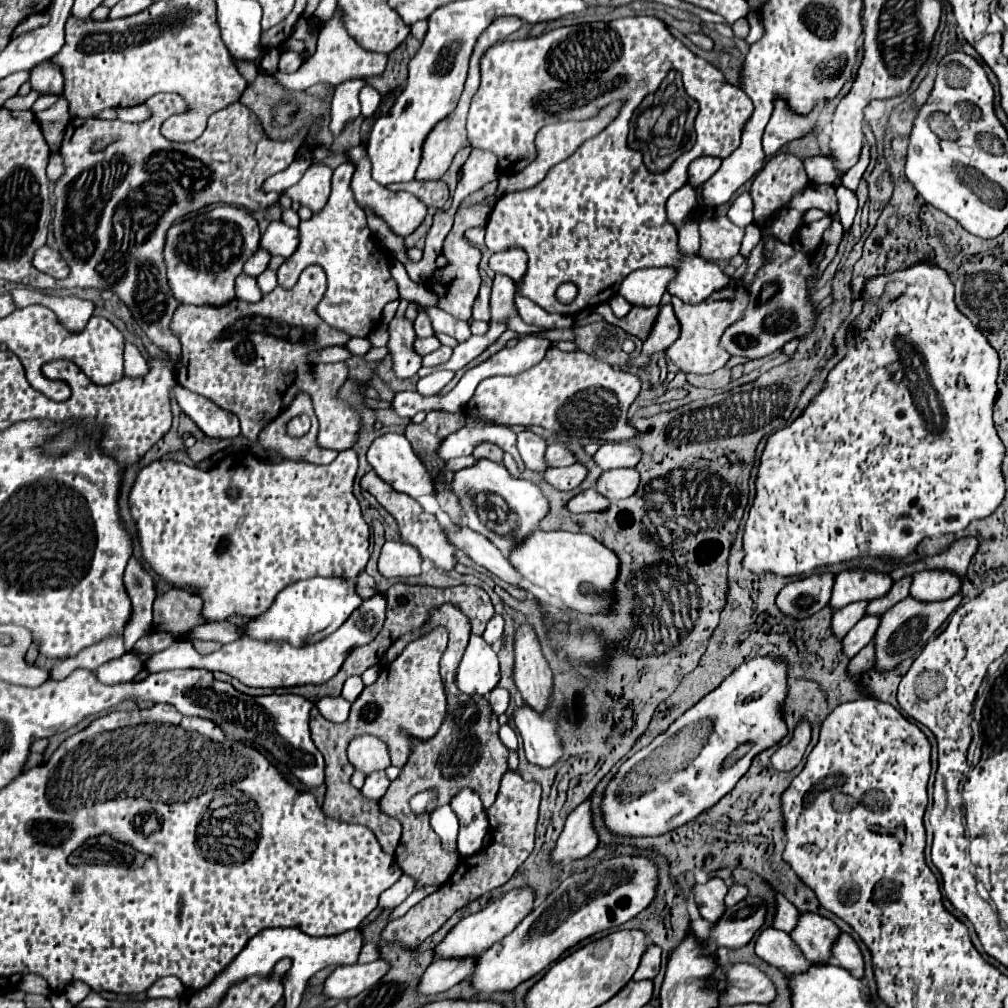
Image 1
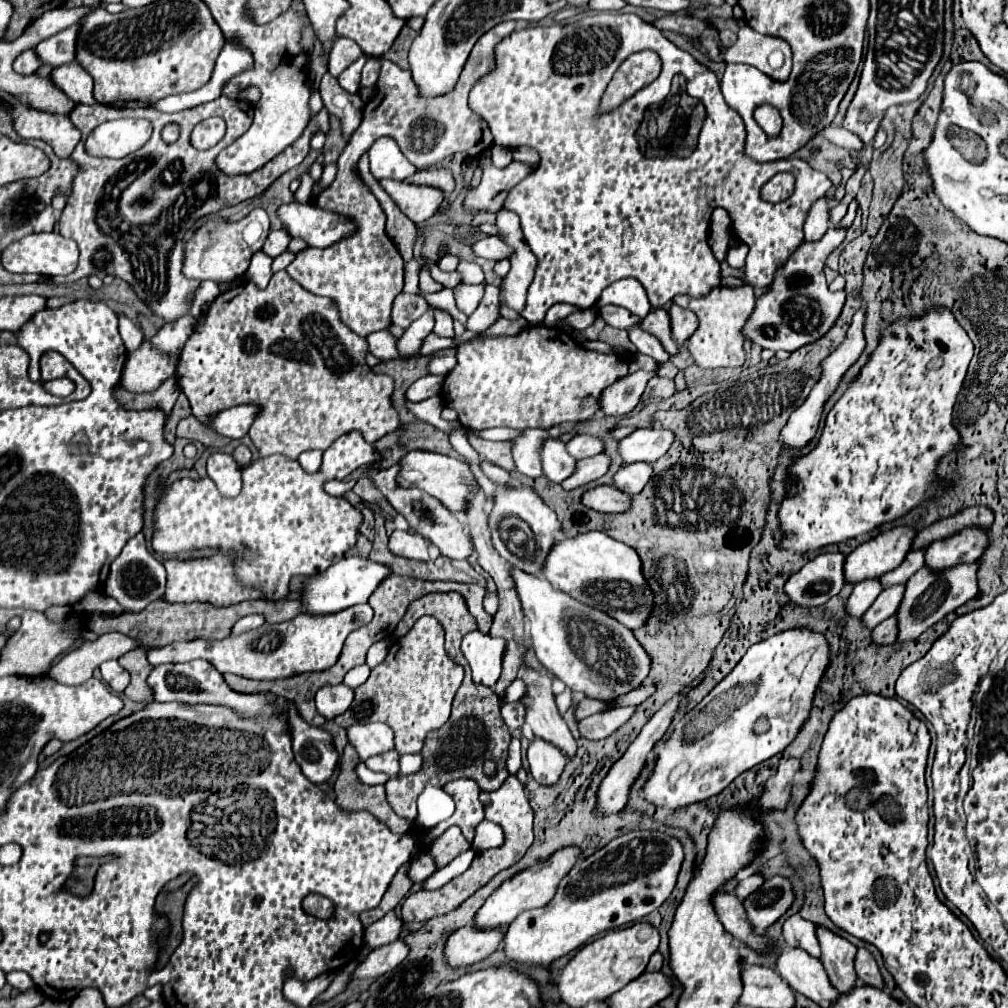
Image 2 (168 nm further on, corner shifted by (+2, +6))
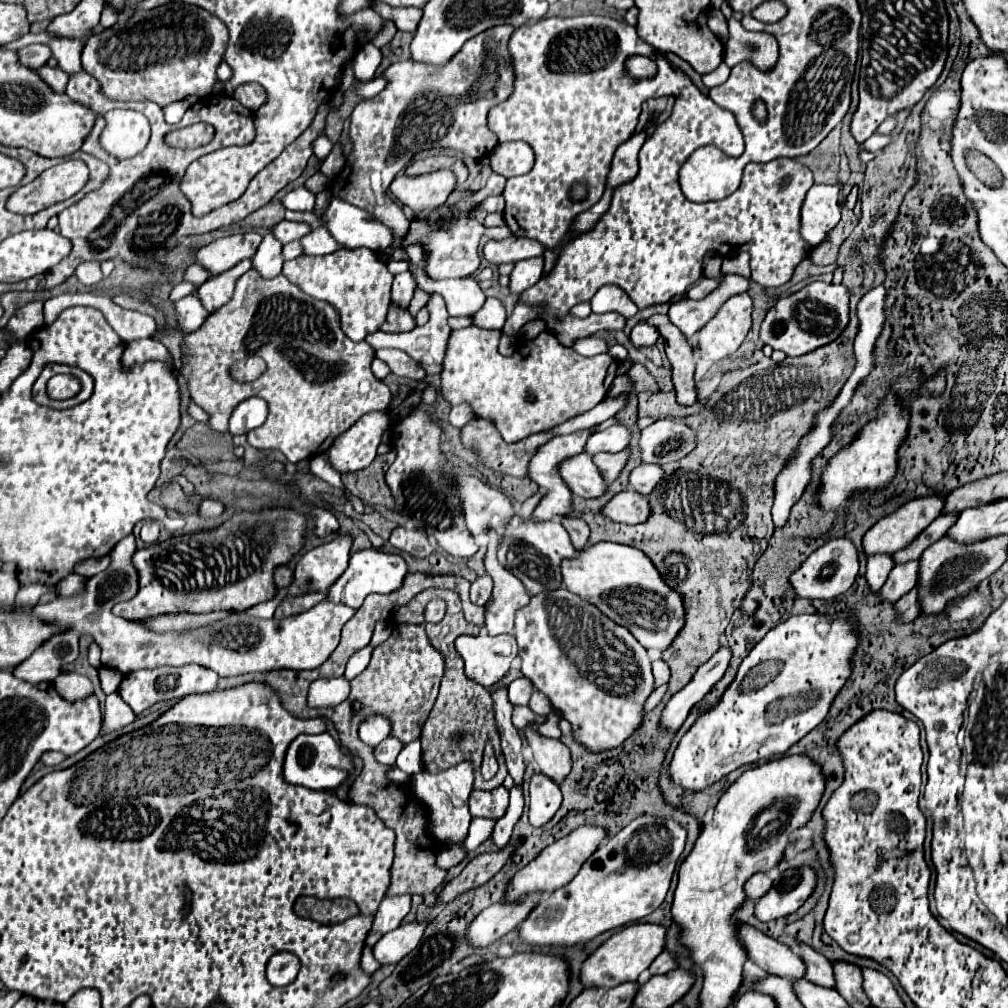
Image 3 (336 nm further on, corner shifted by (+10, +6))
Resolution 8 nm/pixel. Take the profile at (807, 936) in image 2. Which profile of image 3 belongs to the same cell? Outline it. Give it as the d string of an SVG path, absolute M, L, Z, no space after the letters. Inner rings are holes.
M800 944L800 956L806 962L806 978L812 980L812 984L820 984L822 988L834 988L832 964L822 954L814 952L806 944Z

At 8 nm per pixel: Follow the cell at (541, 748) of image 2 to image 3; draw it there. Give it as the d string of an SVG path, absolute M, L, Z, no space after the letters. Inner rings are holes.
M534 774L530 780L530 810L528 818L532 826L544 826L558 812L562 794L558 784L554 784L544 774Z

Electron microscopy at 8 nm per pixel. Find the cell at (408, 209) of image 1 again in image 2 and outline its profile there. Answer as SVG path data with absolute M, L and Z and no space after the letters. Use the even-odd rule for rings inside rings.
M380 180L378 184L390 194L402 214L408 216L414 224L420 224L430 218L444 198L440 190L430 186L414 186L396 180Z

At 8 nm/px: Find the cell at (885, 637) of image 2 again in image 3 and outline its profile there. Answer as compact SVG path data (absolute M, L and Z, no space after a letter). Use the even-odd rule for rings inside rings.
M914 586L906 596L902 596L896 604L894 604L898 618L904 620L914 620L920 614L920 600L918 600L918 586Z

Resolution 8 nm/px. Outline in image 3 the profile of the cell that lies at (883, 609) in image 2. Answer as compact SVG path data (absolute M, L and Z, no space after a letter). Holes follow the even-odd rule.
M910 560L908 564L894 566L886 584L880 588L882 600L890 600L890 602L900 600L906 592L910 592L916 586L918 572L920 572L920 560Z

